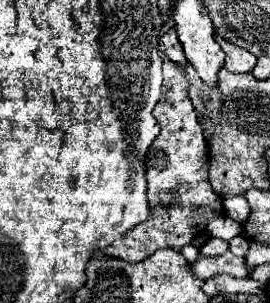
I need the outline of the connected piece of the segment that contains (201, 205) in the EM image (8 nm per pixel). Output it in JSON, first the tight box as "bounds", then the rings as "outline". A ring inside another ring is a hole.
{"bounds":[101,51,221,263],"outline":[[[161,51],[161,59],[163,59],[163,87],[161,87],[161,99],[157,101],[157,105],[153,109],[153,117],[159,121],[161,133],[157,135],[157,139],[149,147],[147,159],[145,159],[147,199],[149,199],[151,213],[149,213],[149,219],[145,223],[137,225],[135,229],[129,229],[129,233],[125,233],[119,241],[115,241],[113,245],[101,249],[103,255],[119,257],[119,259],[129,261],[129,263],[137,263],[137,261],[153,255],[157,249],[181,249],[183,245],[191,243],[191,239],[195,235],[205,231],[207,221],[221,215],[221,197],[207,183],[207,167],[205,167],[207,147],[205,147],[201,123],[195,115],[195,107],[193,107],[193,103],[189,99],[189,93],[187,93],[187,83],[189,83],[189,79],[185,77],[187,63],[185,65],[175,63],[175,61],[167,59],[163,51]]]}

